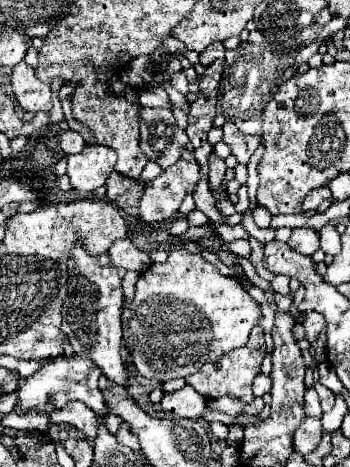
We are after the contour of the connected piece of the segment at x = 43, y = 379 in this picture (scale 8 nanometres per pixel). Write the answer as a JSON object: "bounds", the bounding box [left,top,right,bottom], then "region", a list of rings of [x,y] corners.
{"bounds":[16,356,110,416],"region":[[[58,356],[58,358],[54,358],[54,362],[42,366],[38,372],[34,372],[30,378],[26,378],[22,382],[22,394],[20,394],[20,400],[16,404],[16,412],[24,414],[24,412],[34,410],[34,408],[44,410],[44,402],[46,402],[48,394],[52,394],[54,402],[56,402],[56,408],[62,408],[70,400],[80,400],[88,408],[92,408],[96,414],[106,416],[110,410],[104,402],[102,392],[98,390],[100,374],[102,372],[98,372],[98,366],[94,366],[94,362],[90,362],[90,360],[84,360],[84,358],[78,358],[78,356],[74,356],[74,358]]]}

